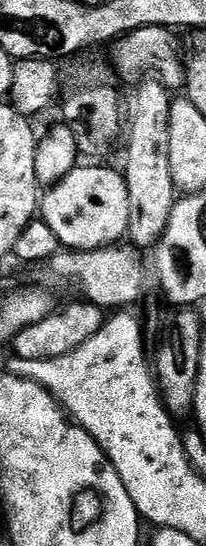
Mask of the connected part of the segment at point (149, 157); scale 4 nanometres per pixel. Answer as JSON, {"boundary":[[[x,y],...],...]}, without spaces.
{"boundary":[[[142,77],[137,80],[138,83],[134,87],[134,92],[130,95],[130,103],[128,99],[128,130],[124,135],[124,143],[126,139],[126,167],[124,166],[124,174],[126,177],[126,184],[128,185],[128,209],[130,210],[130,230],[128,232],[128,239],[135,248],[143,249],[142,247],[150,247],[154,242],[159,242],[159,239],[166,232],[166,225],[170,220],[170,213],[174,208],[176,202],[176,188],[172,181],[172,161],[168,154],[168,133],[170,132],[170,104],[172,102],[172,93],[170,90],[162,84],[161,79],[157,77]]]}

